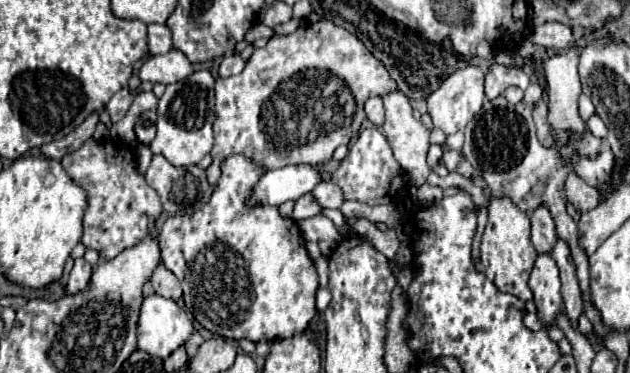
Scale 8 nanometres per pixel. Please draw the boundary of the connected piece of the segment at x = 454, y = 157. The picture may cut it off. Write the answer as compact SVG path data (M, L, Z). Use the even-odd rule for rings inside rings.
M444 149L444 157L442 159L446 163L446 169L452 173L452 171L456 171L456 167L458 167L458 163L462 159L462 153L456 151L456 149Z

